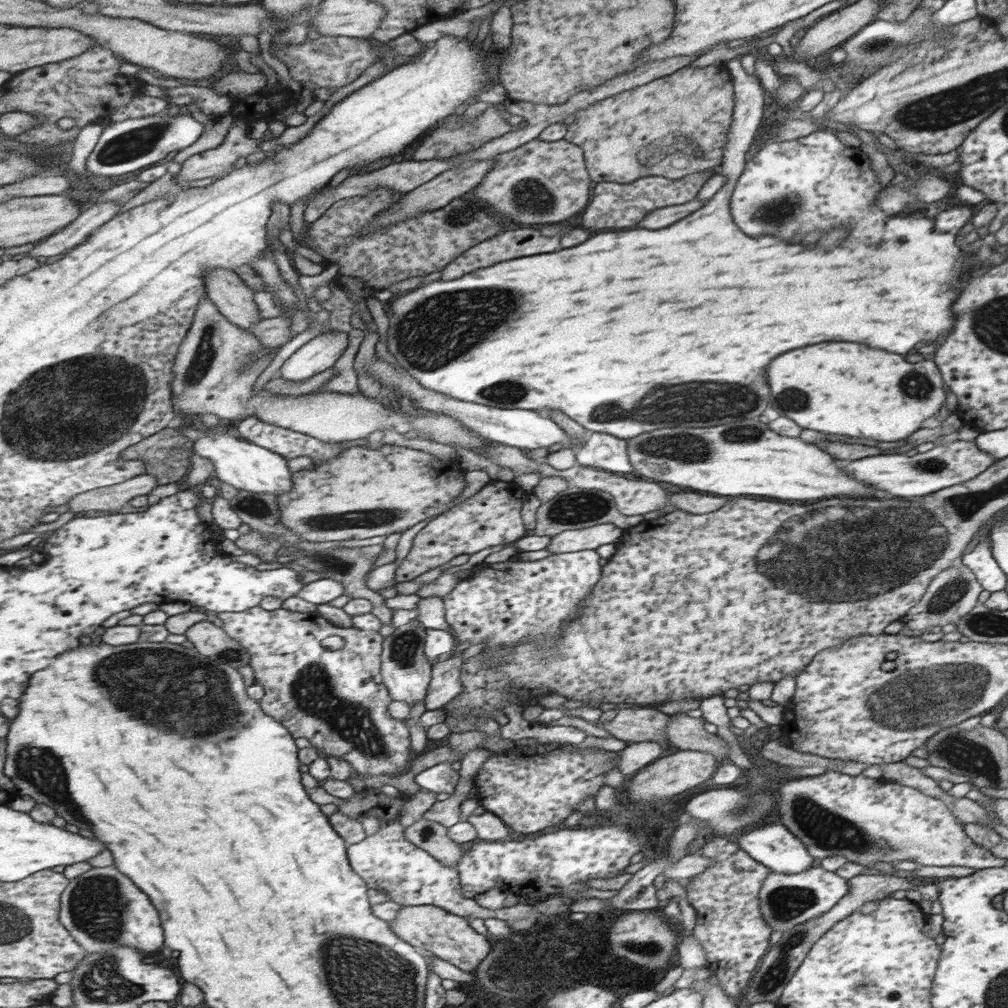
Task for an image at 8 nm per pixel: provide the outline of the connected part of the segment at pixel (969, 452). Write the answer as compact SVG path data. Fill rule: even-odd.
M952 438L936 443L932 450L924 454L908 449L908 452L900 454L880 454L860 458L846 464L846 472L850 472L850 476L858 476L858 480L864 480L876 490L886 490L892 496L913 498L932 495L933 492L954 487L955 484L969 482L996 463L996 459L978 447L975 441Z

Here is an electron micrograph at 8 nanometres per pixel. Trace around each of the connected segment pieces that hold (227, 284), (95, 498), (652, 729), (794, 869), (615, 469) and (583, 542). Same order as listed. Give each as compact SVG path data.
M214 269L205 280L208 296L234 324L248 328L266 319L261 317L255 290L236 271Z
M143 474L129 481L110 485L104 488L97 488L90 492L75 496L69 502L69 510L77 516L79 514L93 514L115 512L124 508L130 500L138 496L148 495L156 490L160 484L159 476Z
M640 707L638 709L620 709L611 721L606 725L598 725L606 729L618 740L630 743L654 741L660 742L667 738L665 728L669 716L652 707Z
M769 823L753 827L752 830L744 832L738 838L738 845L745 849L754 860L766 865L770 872L798 874L809 871L812 862L816 859L810 852L807 845L792 830L789 830L782 823Z
M590 433L575 456L577 463L584 467L630 477L634 474L634 467L628 457L627 440L610 434Z
M598 524L589 528L579 530L566 530L556 536L545 546L551 554L564 554L566 552L576 552L590 550L612 544L620 540L624 532L614 524Z

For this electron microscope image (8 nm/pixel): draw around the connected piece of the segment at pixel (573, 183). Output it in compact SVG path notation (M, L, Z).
M537 137L492 159L495 160L492 170L468 194L471 200L484 202L490 212L522 224L552 224L568 220L586 208L590 198L590 178L586 174L588 164L584 164L581 146L565 139L546 142Z

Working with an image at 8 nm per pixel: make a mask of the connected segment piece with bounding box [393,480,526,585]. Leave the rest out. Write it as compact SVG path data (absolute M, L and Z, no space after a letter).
M514 481L489 482L472 497L449 508L442 515L438 515L416 534L411 550L402 564L395 569L393 584L414 580L420 574L449 563L452 558L460 554L474 554L484 548L502 544L508 546L516 543L518 538L524 537L524 522L520 518L524 494L522 490L514 488Z

